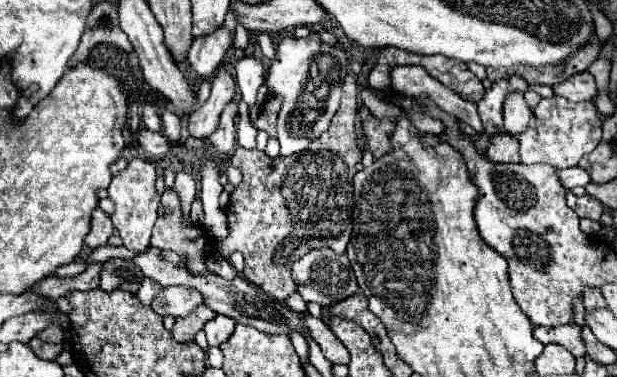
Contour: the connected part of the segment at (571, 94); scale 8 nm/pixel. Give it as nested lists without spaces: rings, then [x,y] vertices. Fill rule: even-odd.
[[[587,71],[577,73],[575,77],[569,77],[563,85],[557,85],[553,91],[555,95],[561,95],[569,101],[591,101],[597,95],[595,79]]]

